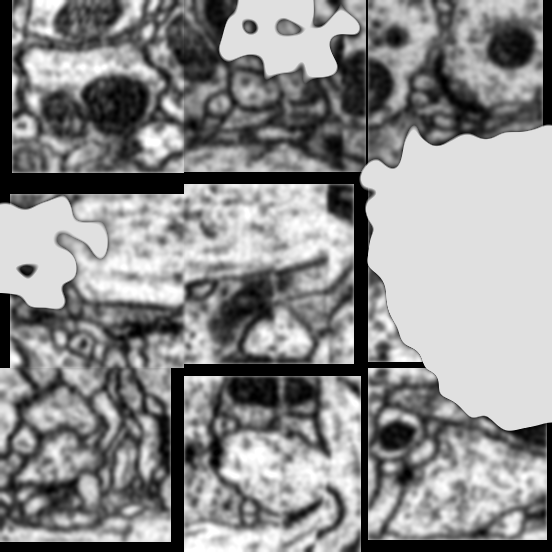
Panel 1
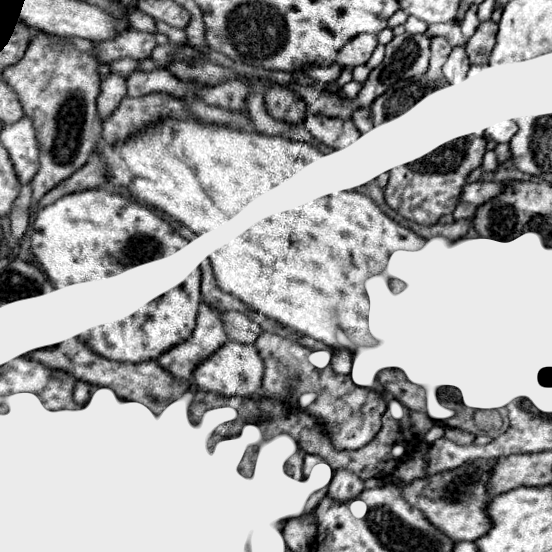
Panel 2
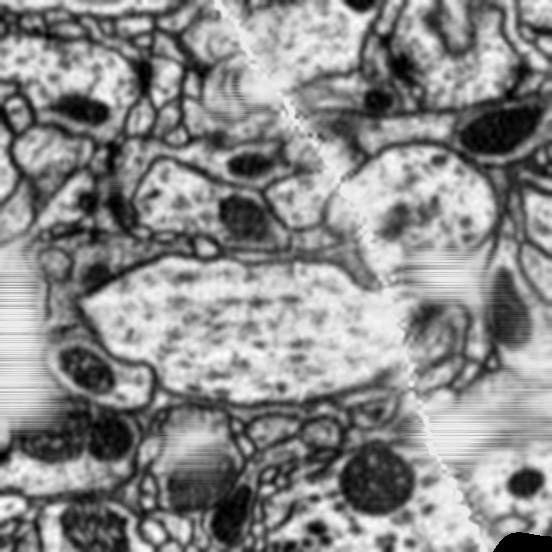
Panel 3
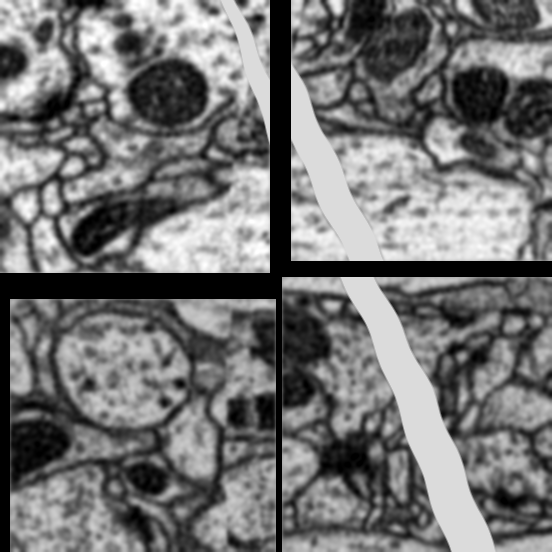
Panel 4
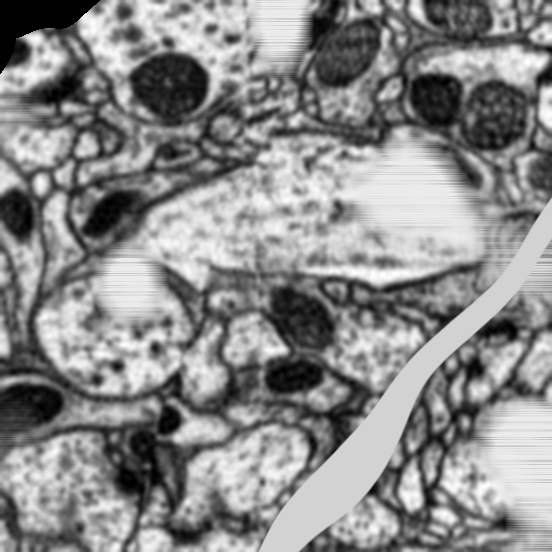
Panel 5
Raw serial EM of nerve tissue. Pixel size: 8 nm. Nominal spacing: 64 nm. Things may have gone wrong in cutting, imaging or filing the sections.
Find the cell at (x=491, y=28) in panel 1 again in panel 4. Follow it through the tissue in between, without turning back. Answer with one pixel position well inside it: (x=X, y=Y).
(x=13, y=72)

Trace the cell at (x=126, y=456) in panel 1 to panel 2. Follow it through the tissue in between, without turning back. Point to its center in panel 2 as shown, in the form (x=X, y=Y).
(x=344, y=486)

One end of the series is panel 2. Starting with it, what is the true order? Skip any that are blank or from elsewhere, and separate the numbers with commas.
2, 3, 5, 4, 1

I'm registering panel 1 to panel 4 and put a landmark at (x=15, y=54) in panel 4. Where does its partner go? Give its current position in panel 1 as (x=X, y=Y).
(x=501, y=45)

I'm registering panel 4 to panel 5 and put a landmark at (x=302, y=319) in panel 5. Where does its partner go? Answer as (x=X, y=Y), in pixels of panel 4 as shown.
(x=294, y=335)

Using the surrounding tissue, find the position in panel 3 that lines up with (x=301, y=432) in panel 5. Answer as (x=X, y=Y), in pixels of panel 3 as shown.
(x=245, y=107)

